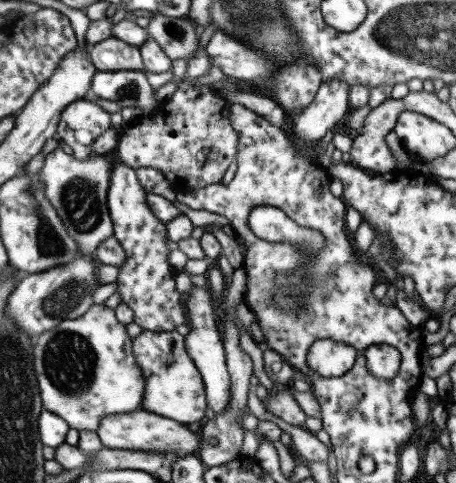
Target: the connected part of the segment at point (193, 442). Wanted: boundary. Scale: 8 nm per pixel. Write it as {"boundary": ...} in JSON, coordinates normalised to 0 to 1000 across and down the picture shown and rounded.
{"boundary":[[[314,845],[224,865],[211,896],[226,925],[239,930],[388,938],[399,946],[430,942],[436,934],[436,896],[425,896],[404,876],[336,857]]]}

